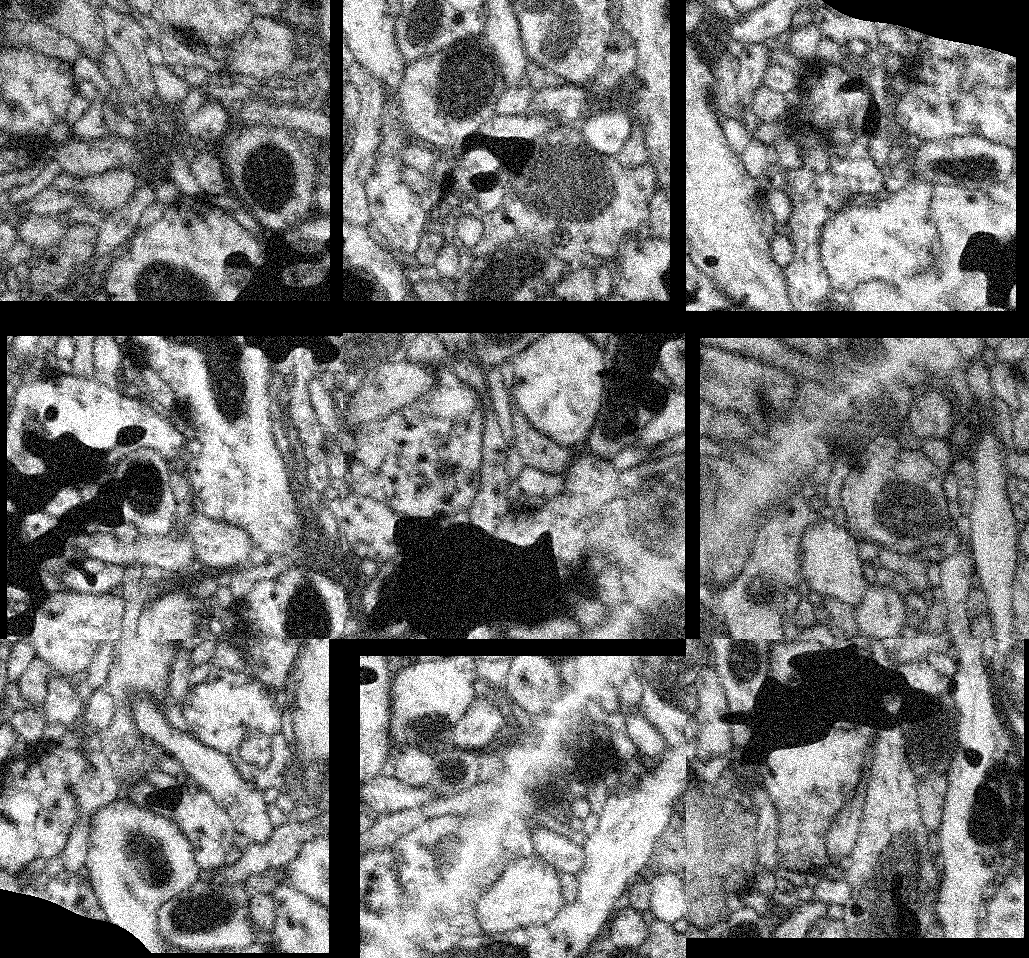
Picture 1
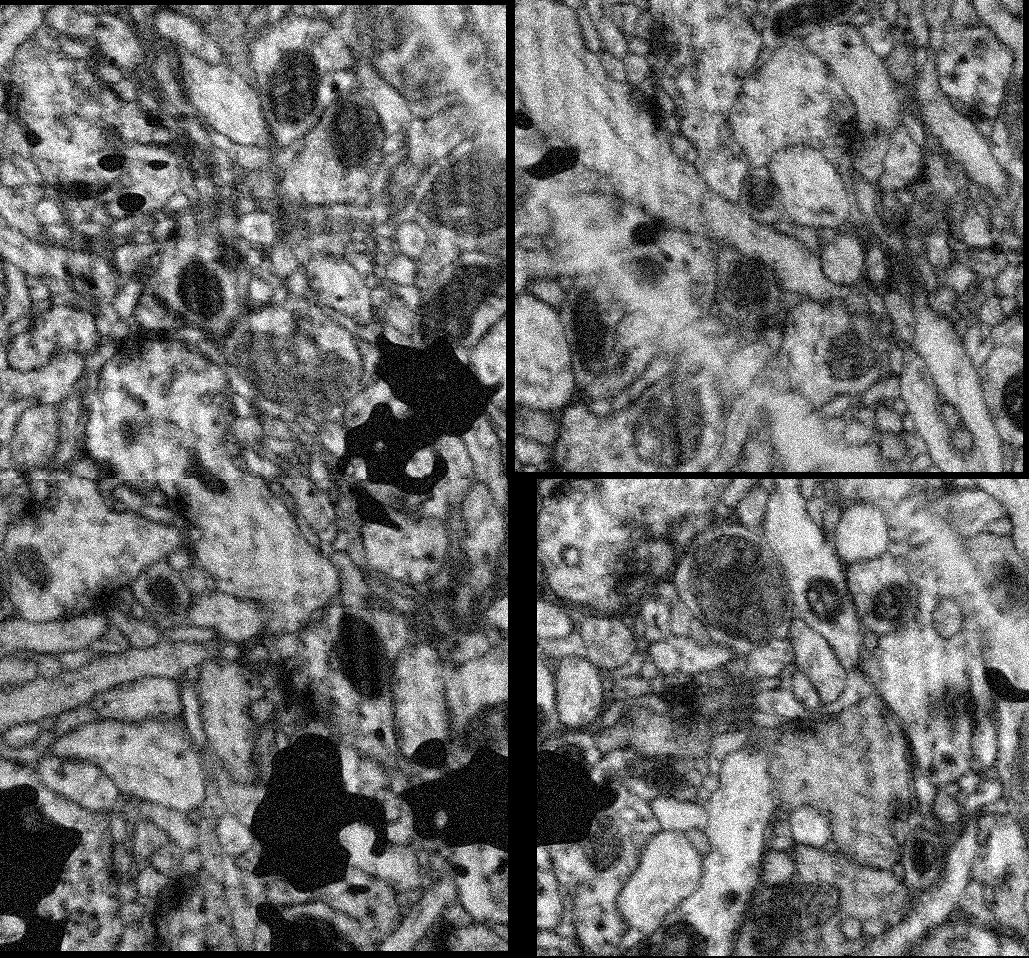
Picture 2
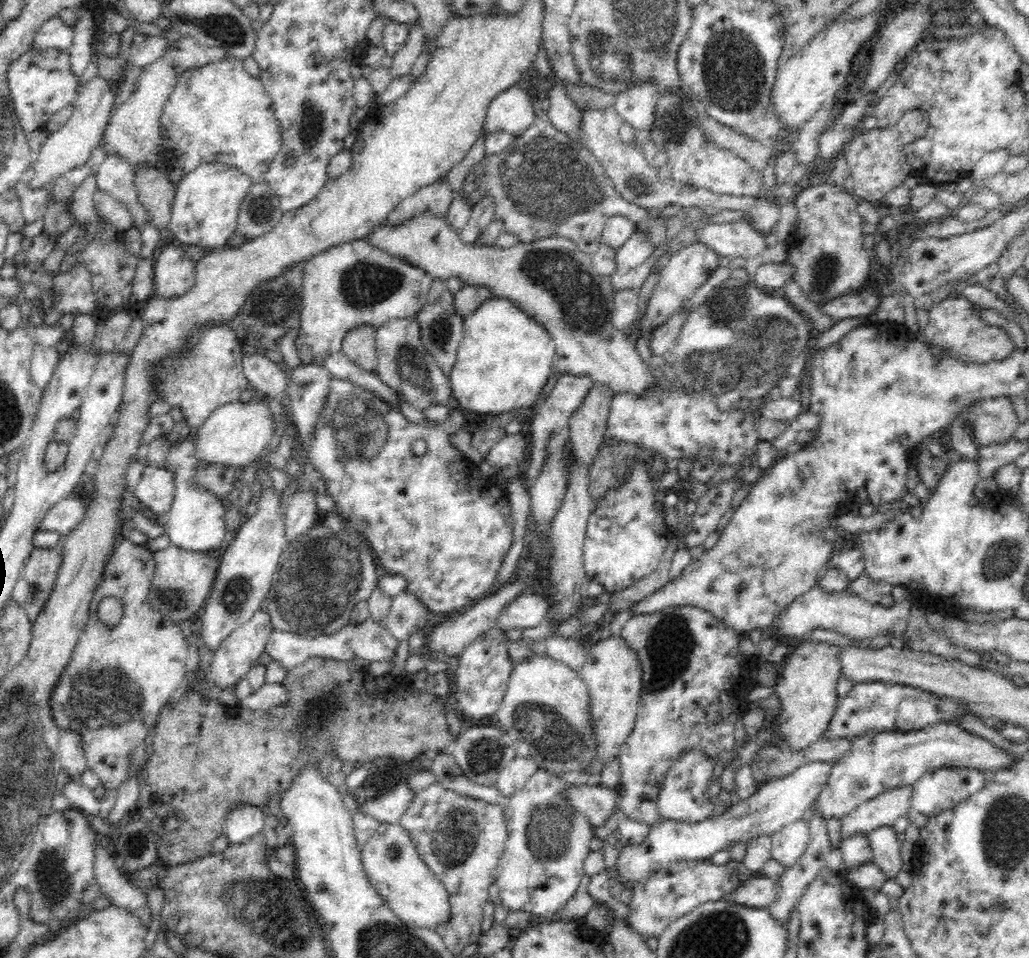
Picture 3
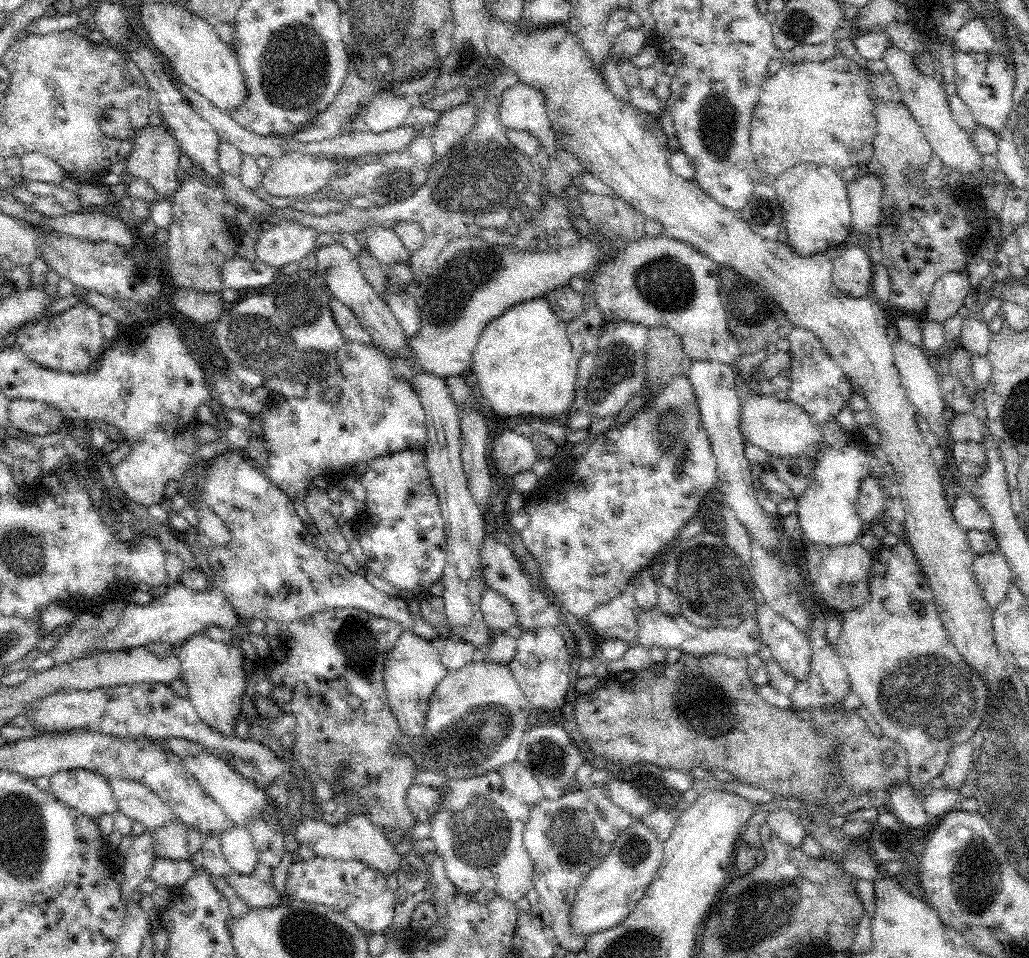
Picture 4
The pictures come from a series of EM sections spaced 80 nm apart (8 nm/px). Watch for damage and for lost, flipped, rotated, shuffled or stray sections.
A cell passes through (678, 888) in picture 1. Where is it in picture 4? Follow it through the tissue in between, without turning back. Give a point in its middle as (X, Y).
(787, 826)

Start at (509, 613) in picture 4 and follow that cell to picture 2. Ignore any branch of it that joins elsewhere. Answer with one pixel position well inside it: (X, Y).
(543, 620)

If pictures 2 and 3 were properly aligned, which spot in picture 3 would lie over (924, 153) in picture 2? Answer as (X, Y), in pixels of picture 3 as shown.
(91, 168)

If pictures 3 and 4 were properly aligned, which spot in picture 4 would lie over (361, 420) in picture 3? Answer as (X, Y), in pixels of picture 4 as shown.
(667, 420)

